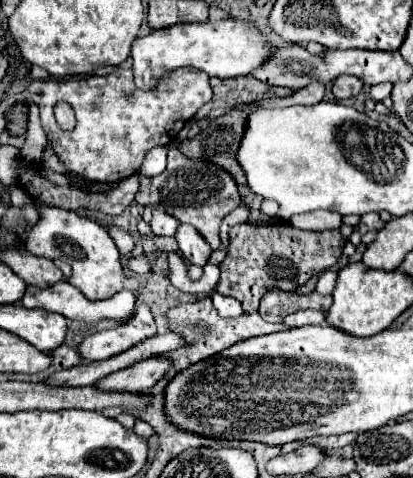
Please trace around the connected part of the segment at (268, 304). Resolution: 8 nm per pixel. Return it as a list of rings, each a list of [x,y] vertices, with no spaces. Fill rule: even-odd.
[[[269,291],[261,299],[259,315],[269,323],[283,323],[283,317],[289,313],[295,313],[299,309],[319,309],[327,311],[331,305],[331,295],[297,295],[297,293],[281,293],[281,291]]]

